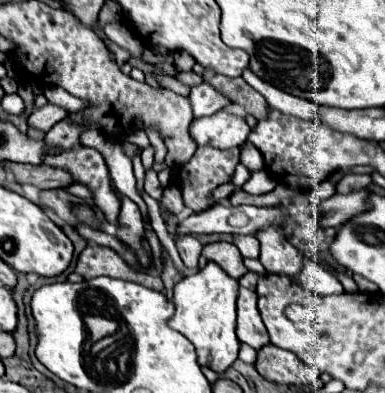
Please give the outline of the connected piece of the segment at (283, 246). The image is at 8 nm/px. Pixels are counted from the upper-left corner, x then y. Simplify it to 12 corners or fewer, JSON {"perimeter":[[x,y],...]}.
{"perimeter":[[278,228],[258,232],[268,274],[298,276],[304,254]]}

